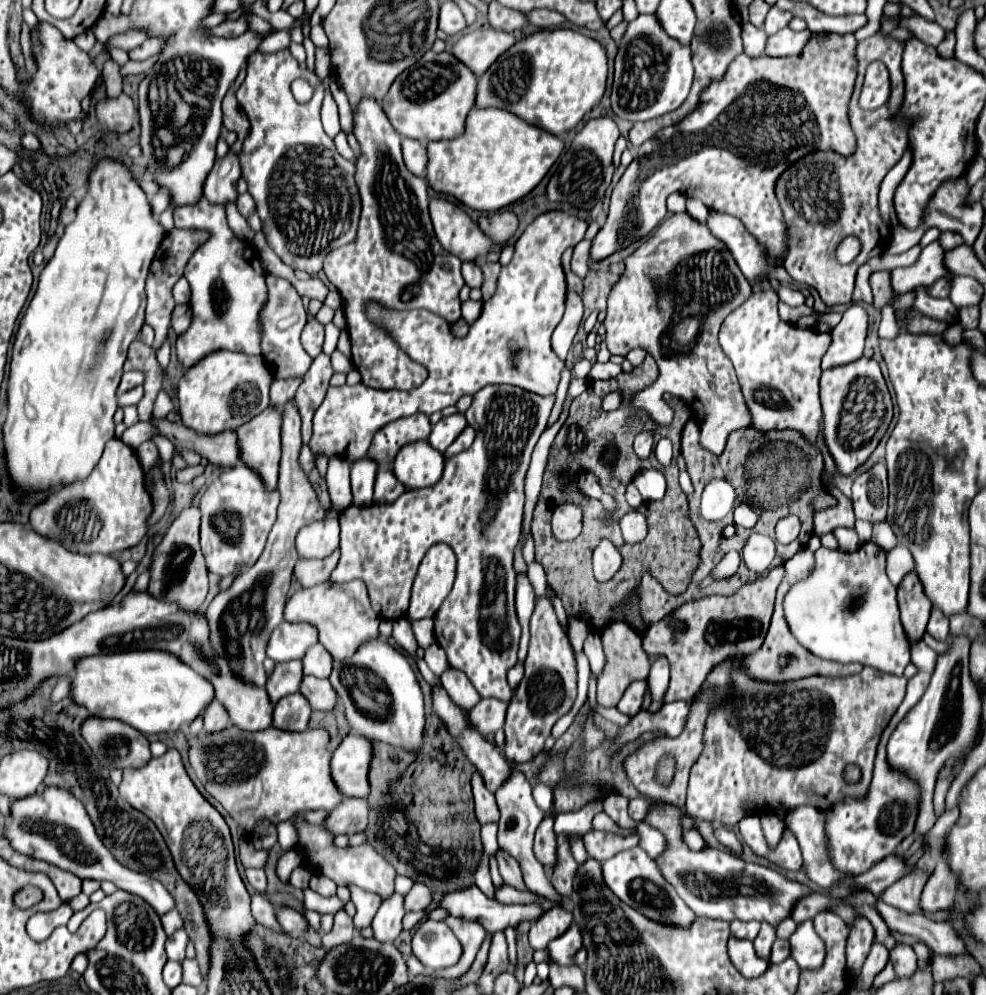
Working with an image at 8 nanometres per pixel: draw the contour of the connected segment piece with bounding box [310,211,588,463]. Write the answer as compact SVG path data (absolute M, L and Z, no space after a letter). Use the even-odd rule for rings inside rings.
M548 211L544 215L538 215L526 231L520 235L516 241L516 251L512 261L502 267L502 273L498 277L498 285L494 295L484 303L484 309L480 317L470 325L470 331L466 337L455 337L451 334L449 324L441 317L424 311L424 309L412 309L412 311L388 311L380 307L380 303L368 303L364 311L368 311L368 319L376 323L378 327L384 327L388 335L396 341L396 345L414 361L422 363L430 373L428 379L414 391L382 391L372 387L366 387L364 383L358 385L342 385L342 387L330 387L326 393L326 399L322 401L320 409L314 415L314 435L310 439L310 449L316 453L324 453L326 457L332 455L342 455L350 463L364 457L370 445L372 435L384 427L386 423L408 417L414 413L424 413L432 415L444 407L454 405L462 395L474 395L478 389L494 383L508 383L508 385L518 385L526 391L532 391L536 395L552 395L556 393L556 387L560 383L560 373L564 369L564 361L560 361L552 347L550 347L550 335L554 327L560 323L562 313L564 313L564 299L566 299L566 281L564 281L564 271L560 265L562 253L570 247L582 241L586 233L588 223L560 213L560 211ZM536 321L536 333L530 333L530 339L526 335L526 327Z

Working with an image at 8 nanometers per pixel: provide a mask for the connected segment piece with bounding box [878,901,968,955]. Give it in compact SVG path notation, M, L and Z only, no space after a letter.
M878 901L878 913L882 915L890 931L900 931L924 941L936 955L968 953L964 947L964 939L948 923L936 923L922 915L906 915L894 907L884 905L882 901Z

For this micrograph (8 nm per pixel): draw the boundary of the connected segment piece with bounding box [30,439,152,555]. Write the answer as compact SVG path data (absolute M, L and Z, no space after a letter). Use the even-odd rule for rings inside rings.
M112 439L104 449L102 459L98 461L94 471L86 479L76 479L76 483L64 485L62 491L48 495L42 503L32 507L30 525L36 533L62 543L68 551L110 555L110 553L124 551L124 549L140 543L140 539L146 535L146 517L150 515L150 511L152 511L152 499L150 499L150 493L146 489L144 469L140 467L140 461L136 459L136 451L132 447L128 447L126 443L122 443L120 439ZM90 513L98 513L98 523L100 523L100 529L92 541L90 541L90 527L88 527Z

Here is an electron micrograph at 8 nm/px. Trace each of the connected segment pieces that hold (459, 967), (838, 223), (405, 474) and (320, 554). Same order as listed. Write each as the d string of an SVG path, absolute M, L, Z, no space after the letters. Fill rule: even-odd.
M446 917L444 919L448 923L448 927L456 933L458 941L462 943L462 957L460 961L454 965L454 967L448 967L448 969L442 969L442 971L434 971L432 975L436 977L446 977L446 979L452 979L452 977L460 977L468 971L468 967L472 965L482 941L484 941L484 927L476 921L468 923L468 921L462 921L462 919L454 919L454 917Z
M872 35L864 41L858 41L854 53L858 61L858 77L848 107L850 127L856 135L856 151L848 157L842 157L834 151L808 153L806 157L792 163L788 171L784 171L784 175L780 175L780 179L776 181L776 199L780 203L788 227L786 231L788 251L784 257L786 259L784 267L792 279L814 287L826 305L850 303L858 267L886 249L884 248L886 243L878 245L878 241L884 239L882 219L878 215L878 189L884 175L902 159L908 147L908 131L906 131L908 127L892 119L904 95L904 79L900 73L902 49L904 43L882 35ZM876 59L882 61L886 67L890 67L892 97L888 105L876 111L862 111L858 107L858 95L864 71L868 63ZM846 237L858 237L862 249L852 263L842 265L836 259L836 249Z
M416 441L404 445L394 463L392 471L406 489L420 489L438 483L444 469L444 455L430 447L428 441Z
M324 517L306 525L296 537L298 555L304 559L324 559L338 549L338 519Z

